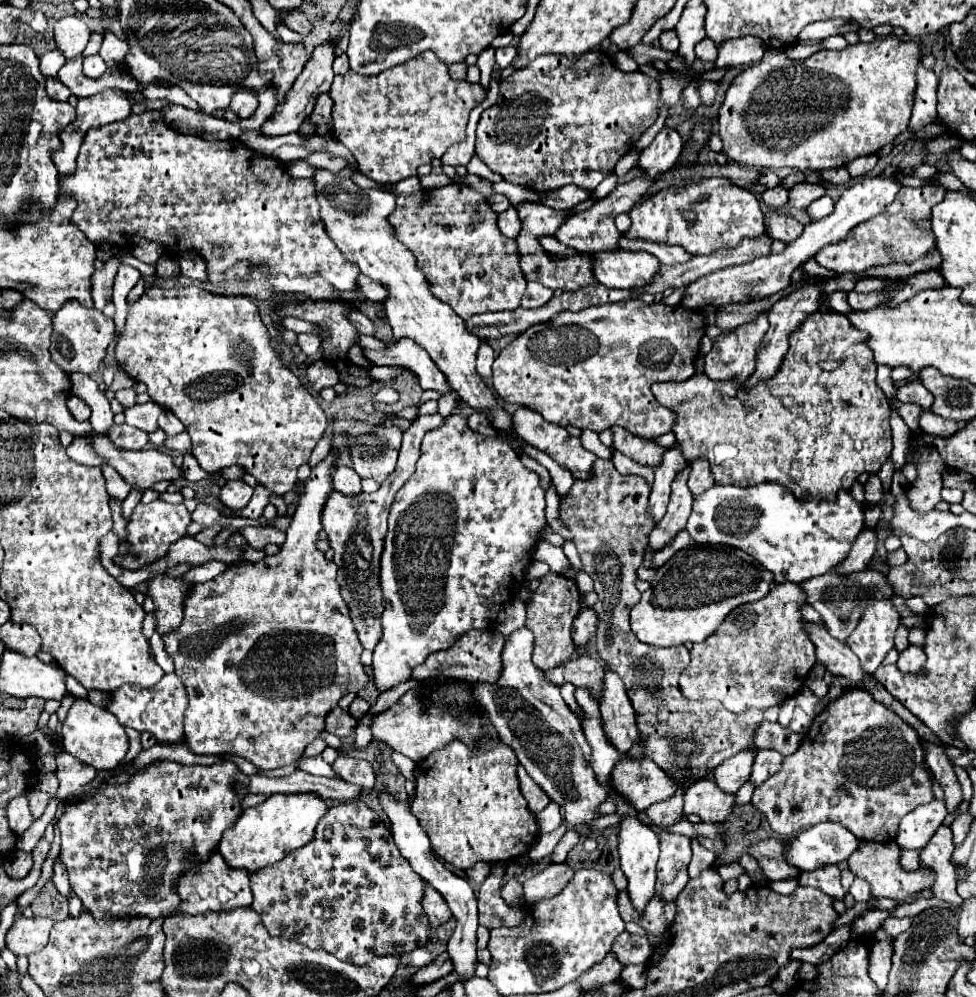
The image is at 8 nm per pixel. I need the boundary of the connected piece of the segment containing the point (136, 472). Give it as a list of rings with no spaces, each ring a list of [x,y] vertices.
[[[92,433],[94,449],[104,455],[110,465],[122,476],[122,479],[130,485],[140,485],[142,489],[148,489],[156,481],[168,479],[180,479],[182,471],[172,463],[172,457],[168,453],[162,453],[155,448],[142,449],[140,451],[116,451],[104,439],[100,433]]]

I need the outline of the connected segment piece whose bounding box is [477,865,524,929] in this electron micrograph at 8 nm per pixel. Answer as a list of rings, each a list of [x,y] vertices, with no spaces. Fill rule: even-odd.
[[[496,865],[494,871],[488,875],[488,879],[480,887],[477,906],[480,915],[480,925],[486,929],[496,927],[516,927],[524,919],[524,909],[510,907],[500,897],[500,881],[504,877],[504,865]]]

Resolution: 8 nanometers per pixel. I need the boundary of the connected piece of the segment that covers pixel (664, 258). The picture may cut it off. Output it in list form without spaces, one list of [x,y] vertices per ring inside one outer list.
[[[624,235],[618,241],[618,247],[628,249],[628,251],[648,251],[652,253],[662,265],[676,265],[676,263],[684,263],[688,259],[692,259],[692,255],[688,251],[684,251],[682,247],[670,247],[664,243],[656,243],[656,241],[638,241],[638,239],[626,239]]]

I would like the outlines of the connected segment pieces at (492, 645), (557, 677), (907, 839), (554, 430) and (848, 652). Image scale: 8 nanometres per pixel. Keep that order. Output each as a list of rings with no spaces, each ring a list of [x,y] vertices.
[[[498,629],[468,631],[450,649],[428,655],[428,659],[412,671],[412,679],[424,681],[432,677],[452,677],[452,679],[466,679],[480,683],[496,683],[502,671],[502,659],[500,659],[502,647],[504,647],[504,635]]]
[[[572,657],[566,663],[544,671],[546,679],[554,685],[572,683],[574,687],[588,689],[596,701],[600,701],[604,691],[604,663],[592,657]]]
[[[932,799],[930,803],[924,803],[910,811],[898,825],[896,843],[900,849],[924,849],[932,835],[936,833],[936,827],[942,825],[948,811],[942,799]]]
[[[520,407],[516,413],[514,413],[514,423],[516,423],[516,431],[520,431],[520,437],[536,447],[538,451],[550,455],[558,465],[566,467],[574,479],[590,479],[592,477],[592,465],[596,461],[596,455],[586,451],[582,445],[580,445],[580,439],[578,437],[572,437],[568,435],[568,431],[560,425],[554,425],[554,423],[548,423],[540,413],[528,409],[528,407]]]
[[[804,621],[804,629],[816,647],[818,663],[822,663],[832,675],[840,675],[854,681],[868,677],[868,673],[862,671],[860,661],[856,659],[852,649],[846,647],[844,641],[834,639],[820,623]]]

